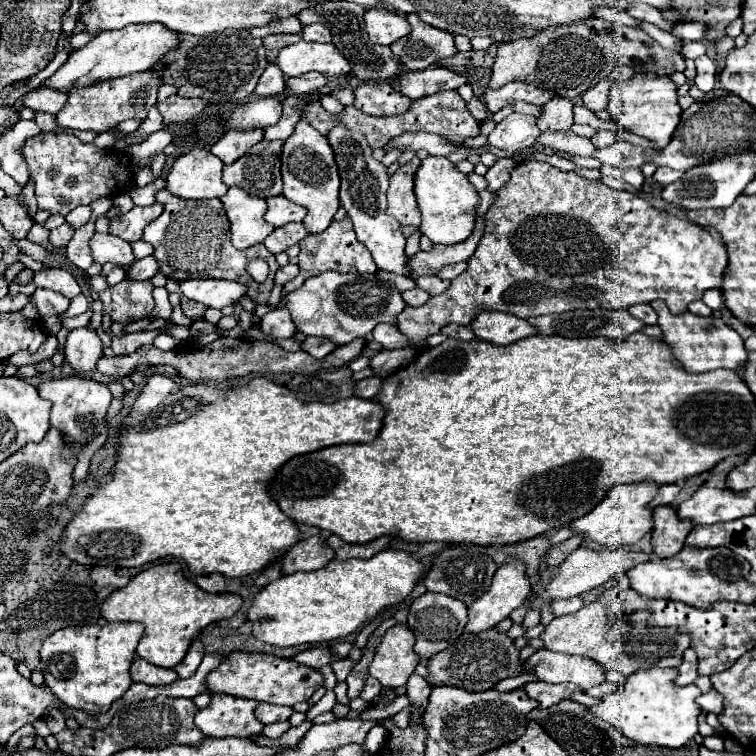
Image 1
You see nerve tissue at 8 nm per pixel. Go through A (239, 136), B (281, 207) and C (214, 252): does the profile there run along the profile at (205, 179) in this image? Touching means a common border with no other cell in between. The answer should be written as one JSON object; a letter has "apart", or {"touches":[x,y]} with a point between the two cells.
{"A":{"touches":[215,155]},"B":"apart","C":{"touches":[189,198]}}

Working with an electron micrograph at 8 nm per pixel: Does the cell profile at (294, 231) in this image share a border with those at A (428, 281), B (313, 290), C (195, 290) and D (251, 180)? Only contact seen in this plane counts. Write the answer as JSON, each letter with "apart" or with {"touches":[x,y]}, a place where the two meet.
{"A":"apart","B":"apart","C":"apart","D":"apart"}

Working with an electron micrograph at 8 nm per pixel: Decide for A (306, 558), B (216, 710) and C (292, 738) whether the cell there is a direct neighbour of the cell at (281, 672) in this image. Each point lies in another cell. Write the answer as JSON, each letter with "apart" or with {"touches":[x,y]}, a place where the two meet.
{"A":"apart","B":{"touches":[235,697]},"C":"apart"}

